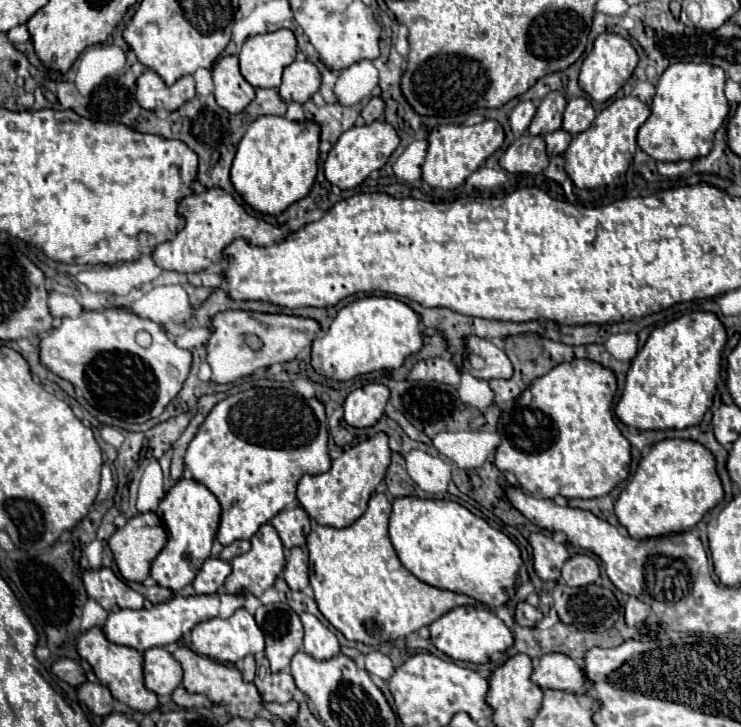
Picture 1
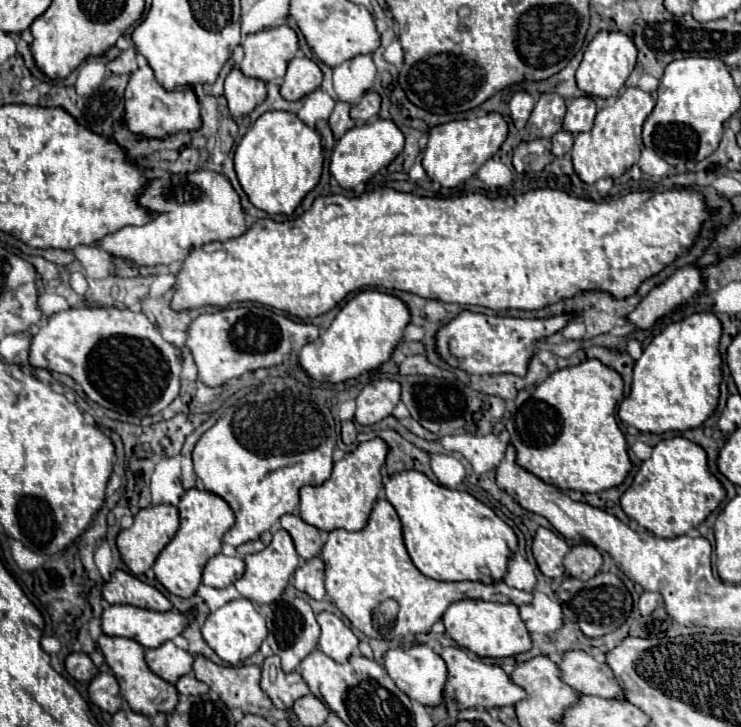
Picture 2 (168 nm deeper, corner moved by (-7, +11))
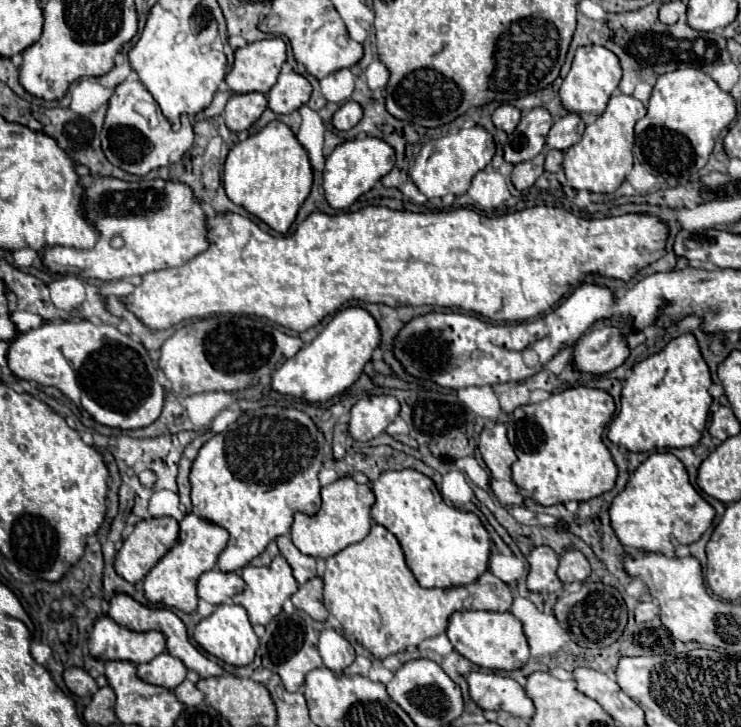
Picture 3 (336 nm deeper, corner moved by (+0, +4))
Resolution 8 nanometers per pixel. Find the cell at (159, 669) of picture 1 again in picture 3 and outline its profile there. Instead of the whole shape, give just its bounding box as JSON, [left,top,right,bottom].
[137,653,187,689]

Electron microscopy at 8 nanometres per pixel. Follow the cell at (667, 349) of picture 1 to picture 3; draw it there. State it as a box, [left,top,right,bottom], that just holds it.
[607,333,711,451]

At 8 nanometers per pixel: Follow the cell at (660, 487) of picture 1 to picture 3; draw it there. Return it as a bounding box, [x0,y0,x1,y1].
[611,453,715,555]

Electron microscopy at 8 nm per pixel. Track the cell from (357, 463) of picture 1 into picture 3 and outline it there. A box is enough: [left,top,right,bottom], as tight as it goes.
[291,475,375,557]

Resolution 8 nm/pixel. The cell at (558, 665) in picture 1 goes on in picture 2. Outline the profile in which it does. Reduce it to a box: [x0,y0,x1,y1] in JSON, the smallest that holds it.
[560,650,626,700]

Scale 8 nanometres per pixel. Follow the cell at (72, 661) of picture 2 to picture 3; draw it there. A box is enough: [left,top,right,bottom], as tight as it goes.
[63,667,99,699]

